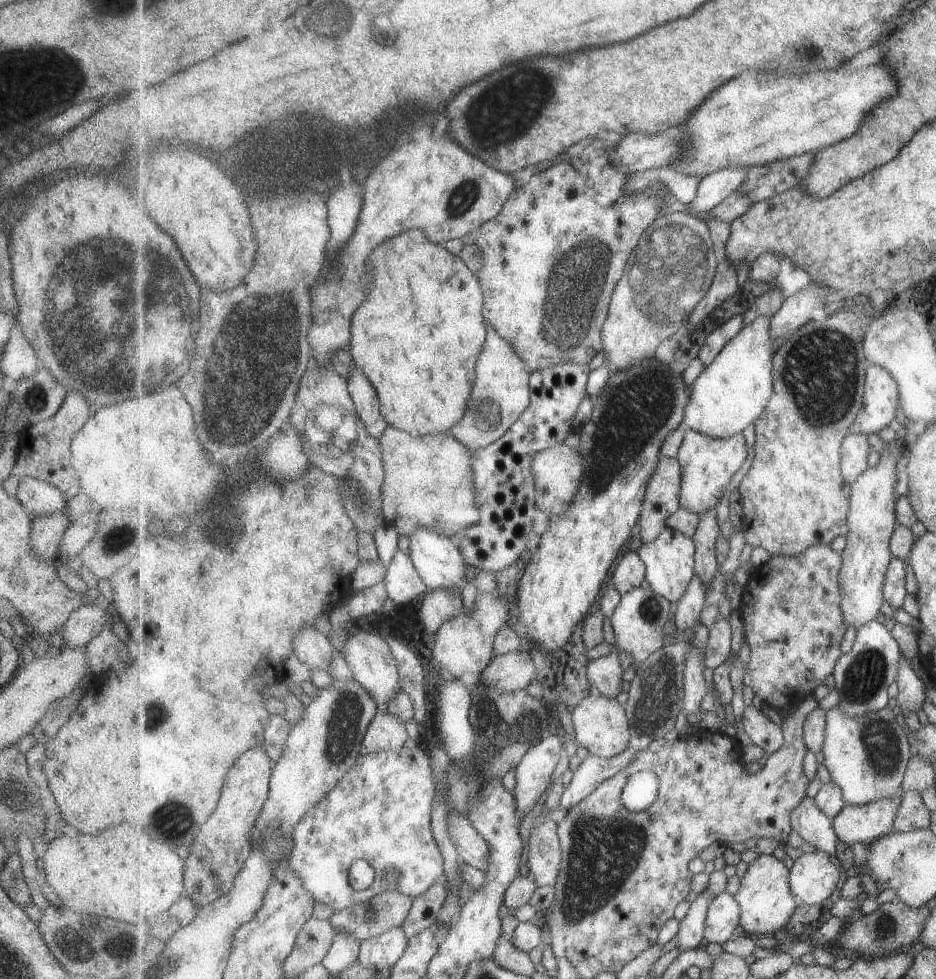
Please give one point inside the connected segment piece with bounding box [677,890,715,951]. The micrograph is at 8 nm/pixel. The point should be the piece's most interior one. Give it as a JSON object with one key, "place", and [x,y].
{"place":[692,928]}

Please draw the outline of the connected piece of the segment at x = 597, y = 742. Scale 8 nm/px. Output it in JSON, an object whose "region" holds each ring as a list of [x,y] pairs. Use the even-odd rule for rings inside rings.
{"region":[[[589,695],[573,708],[572,722],[578,745],[585,747],[591,755],[611,759],[629,749],[632,727],[626,705],[605,695]]]}

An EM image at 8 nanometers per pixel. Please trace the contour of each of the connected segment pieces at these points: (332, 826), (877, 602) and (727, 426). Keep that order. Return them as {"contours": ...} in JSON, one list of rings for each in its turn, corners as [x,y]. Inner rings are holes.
{"contours":[[[[401,748],[401,750],[383,750],[360,754],[355,766],[339,780],[339,784],[295,826],[290,845],[289,864],[293,872],[303,880],[305,890],[311,892],[313,900],[329,906],[333,913],[350,909],[372,900],[385,890],[385,868],[395,866],[405,878],[397,884],[396,890],[415,899],[427,892],[438,879],[443,879],[445,860],[442,850],[435,840],[432,829],[433,806],[437,791],[435,779],[431,774],[431,759],[421,748]],[[365,858],[375,866],[376,878],[369,889],[356,890],[349,879],[349,872],[355,860]]],[[[905,428],[900,429],[900,435],[893,443],[886,442],[886,453],[882,454],[880,462],[876,467],[869,467],[853,484],[853,493],[850,498],[850,516],[848,543],[842,552],[843,566],[840,570],[840,589],[842,590],[842,611],[847,626],[853,626],[855,630],[863,628],[868,622],[882,619],[881,608],[883,608],[884,582],[892,559],[891,539],[895,529],[898,528],[896,504],[898,498],[895,496],[895,487],[898,479],[898,460],[901,453],[909,453],[905,444]]],[[[759,317],[724,346],[719,356],[698,376],[682,425],[714,439],[728,439],[742,433],[761,418],[774,393],[774,354],[778,342],[771,334],[773,317]]]]}

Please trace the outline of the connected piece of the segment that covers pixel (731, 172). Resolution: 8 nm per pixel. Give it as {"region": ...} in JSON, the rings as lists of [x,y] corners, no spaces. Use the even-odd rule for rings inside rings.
{"region":[[[728,167],[720,169],[712,175],[707,175],[698,188],[698,198],[686,206],[687,213],[697,217],[701,212],[709,212],[721,204],[730,193],[735,193],[748,175],[745,167]]]}

